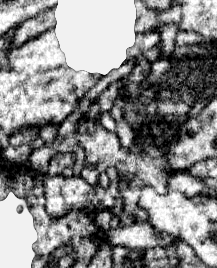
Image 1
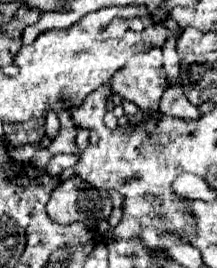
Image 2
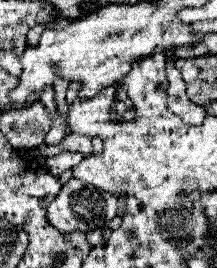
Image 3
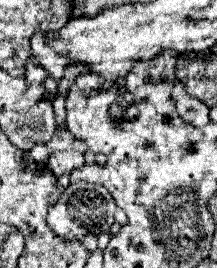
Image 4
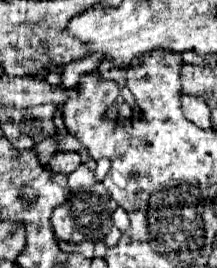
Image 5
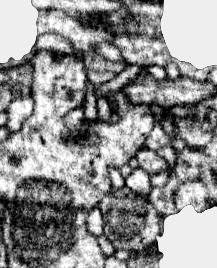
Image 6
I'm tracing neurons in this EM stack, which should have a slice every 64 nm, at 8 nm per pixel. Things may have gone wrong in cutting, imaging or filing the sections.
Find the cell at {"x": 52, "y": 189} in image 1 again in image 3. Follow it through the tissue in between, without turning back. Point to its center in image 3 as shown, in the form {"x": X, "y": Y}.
{"x": 79, "y": 206}

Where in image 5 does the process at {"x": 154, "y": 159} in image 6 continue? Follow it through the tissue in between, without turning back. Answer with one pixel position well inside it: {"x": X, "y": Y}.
{"x": 63, "y": 163}

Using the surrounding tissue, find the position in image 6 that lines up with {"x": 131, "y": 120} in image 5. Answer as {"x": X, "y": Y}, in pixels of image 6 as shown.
{"x": 85, "y": 120}

